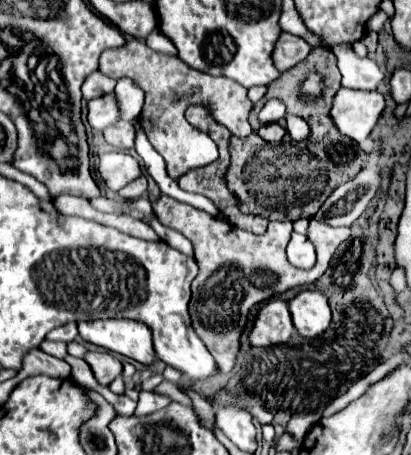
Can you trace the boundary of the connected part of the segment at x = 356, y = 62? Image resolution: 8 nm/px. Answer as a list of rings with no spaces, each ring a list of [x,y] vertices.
[[[336,48],[336,58],[344,88],[376,90],[378,82],[384,78],[384,72],[374,60],[370,60],[368,56],[358,58],[352,48]]]

